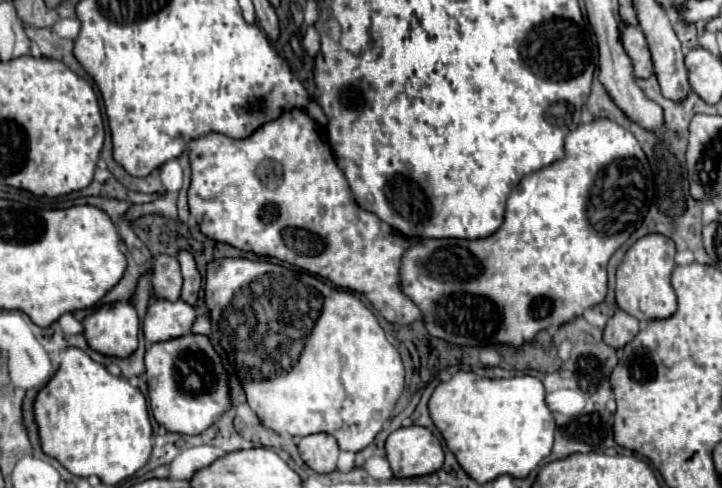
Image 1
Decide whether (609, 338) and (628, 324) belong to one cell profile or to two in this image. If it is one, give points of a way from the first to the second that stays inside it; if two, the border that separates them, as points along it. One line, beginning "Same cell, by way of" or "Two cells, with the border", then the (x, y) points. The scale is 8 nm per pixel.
Same cell, by way of (609, 331)

